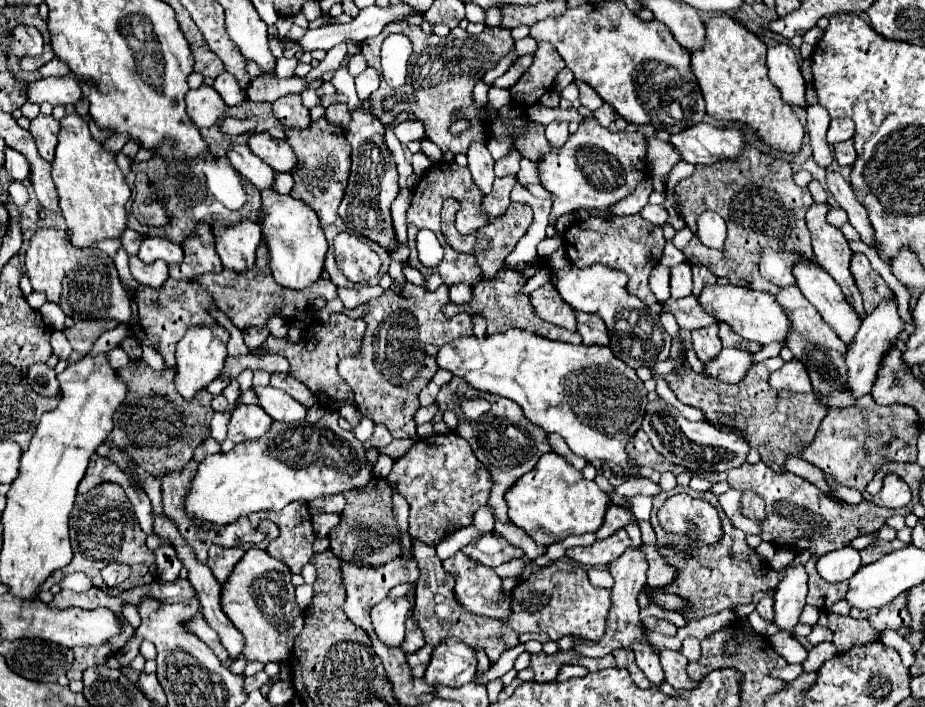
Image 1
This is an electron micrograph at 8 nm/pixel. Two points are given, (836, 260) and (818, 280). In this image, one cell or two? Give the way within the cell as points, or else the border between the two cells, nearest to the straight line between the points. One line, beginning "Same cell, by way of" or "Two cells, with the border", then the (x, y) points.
Two cells, with the border (820, 267), (827, 271), (841, 285), (847, 302), (862, 317)

